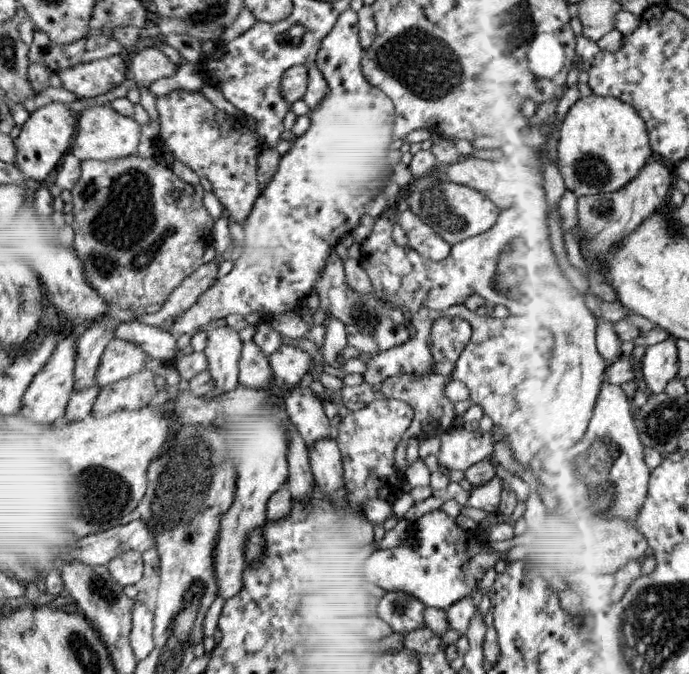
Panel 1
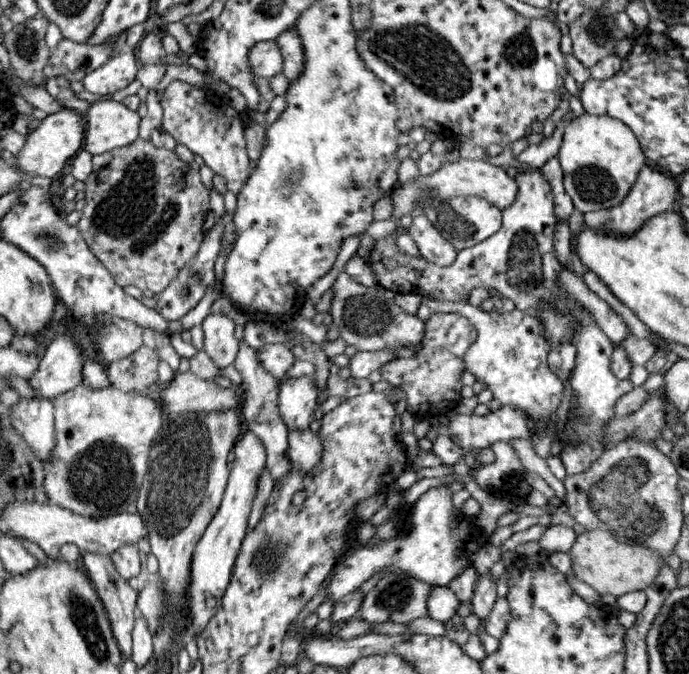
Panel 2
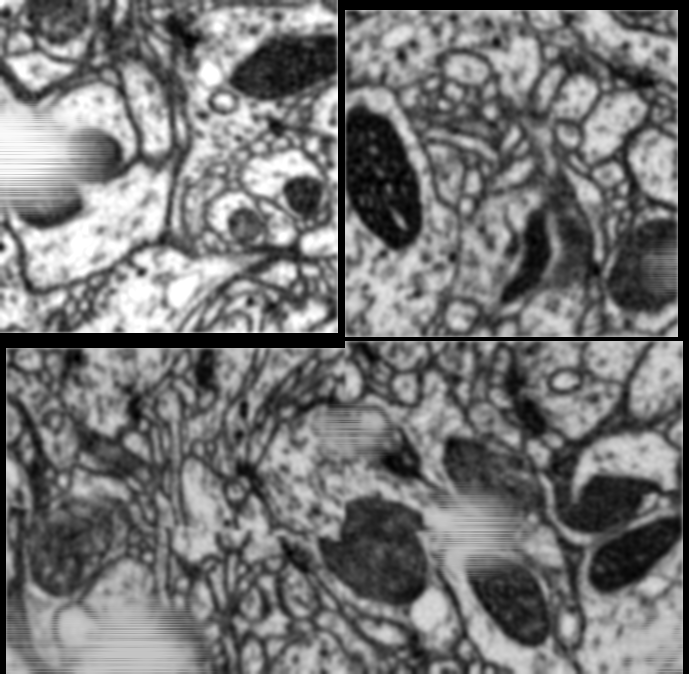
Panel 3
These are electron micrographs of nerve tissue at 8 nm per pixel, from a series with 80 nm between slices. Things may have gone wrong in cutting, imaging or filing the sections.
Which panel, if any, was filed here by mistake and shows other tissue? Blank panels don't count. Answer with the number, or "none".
none

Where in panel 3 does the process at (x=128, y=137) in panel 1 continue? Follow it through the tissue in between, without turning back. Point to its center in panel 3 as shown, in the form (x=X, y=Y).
(x=615, y=115)

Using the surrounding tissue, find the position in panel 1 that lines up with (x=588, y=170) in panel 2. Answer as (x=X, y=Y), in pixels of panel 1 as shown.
(x=588, y=154)

